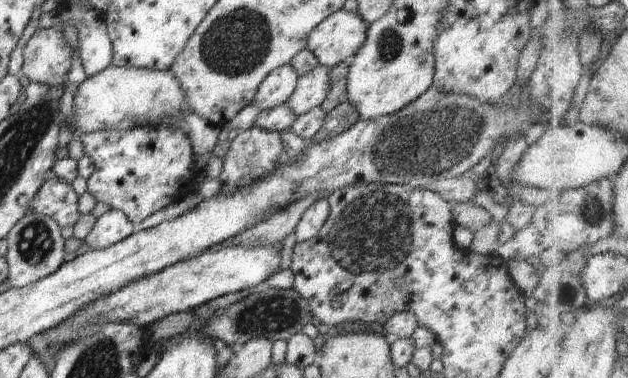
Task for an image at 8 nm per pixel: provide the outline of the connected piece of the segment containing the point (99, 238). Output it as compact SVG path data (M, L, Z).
M110 209L96 218L91 233L84 242L91 250L102 250L129 237L135 229L125 213Z

